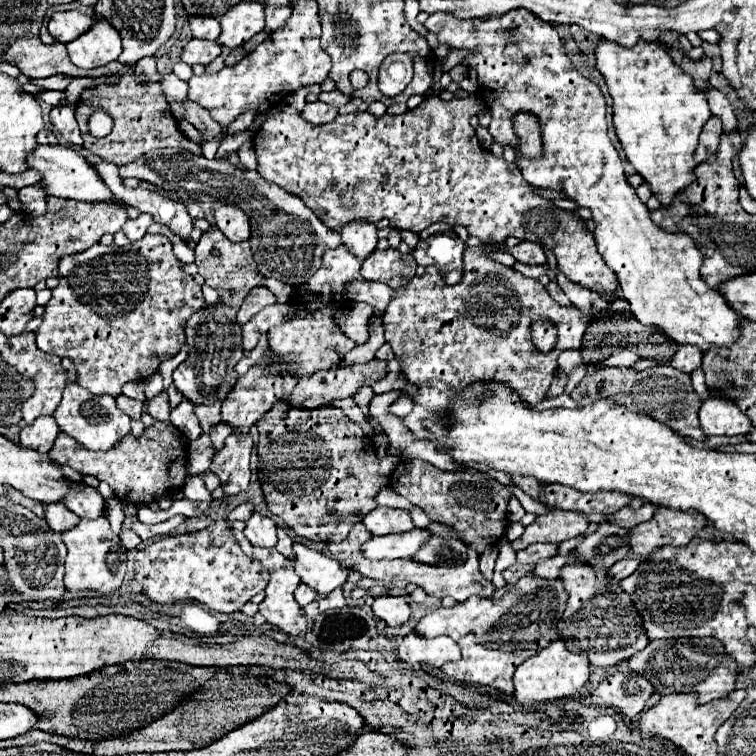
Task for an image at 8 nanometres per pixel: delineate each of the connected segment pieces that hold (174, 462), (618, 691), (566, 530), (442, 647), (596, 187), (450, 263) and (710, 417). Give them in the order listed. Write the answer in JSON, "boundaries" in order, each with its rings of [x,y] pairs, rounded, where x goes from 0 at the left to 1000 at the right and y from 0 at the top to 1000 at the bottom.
{"boundaries":[[[[204,554],[204,562],[196,565],[185,578],[169,573],[169,578],[159,583],[159,589],[143,597],[122,597],[103,589],[101,594],[87,594],[74,599],[69,594],[63,604],[74,607],[77,612],[93,615],[103,626],[124,628],[127,634],[140,636],[153,652],[153,660],[175,668],[198,668],[201,663],[230,657],[230,652],[241,647],[249,628],[246,578],[225,557],[209,557],[209,554]]],[[[812,890],[804,893],[783,917],[783,933],[812,935],[831,951],[852,940],[854,927],[865,917],[865,909],[847,890]]],[[[725,673],[720,681],[712,681],[704,694],[696,697],[693,708],[677,716],[680,729],[696,726],[698,721],[714,718],[741,718],[772,708],[778,700],[778,684],[772,679],[757,679],[746,673]]],[[[542,835],[526,856],[526,872],[542,880],[563,877],[582,885],[590,874],[606,874],[608,858],[603,848],[598,848],[595,843],[563,845],[563,843],[556,843],[550,835]]],[[[680,12],[667,20],[646,20],[638,25],[606,25],[598,17],[582,15],[566,22],[563,38],[577,44],[579,54],[587,60],[627,67],[627,73],[616,75],[614,83],[630,89],[632,104],[638,107],[640,118],[646,118],[646,128],[640,128],[640,134],[651,142],[651,163],[646,165],[646,173],[653,187],[661,192],[685,192],[680,173],[675,171],[675,155],[683,147],[701,147],[714,157],[720,168],[720,210],[688,216],[688,226],[701,245],[717,250],[746,250],[749,261],[759,263],[765,274],[778,274],[783,279],[783,290],[788,295],[788,327],[804,353],[815,361],[820,372],[820,393],[833,398],[833,411],[839,419],[852,430],[868,430],[899,456],[913,454],[926,459],[926,464],[934,464],[939,456],[966,459],[976,448],[979,419],[968,406],[963,406],[955,390],[947,382],[939,382],[926,366],[929,340],[915,313],[910,313],[910,308],[881,308],[873,303],[860,290],[857,274],[831,245],[820,205],[804,181],[799,126],[786,107],[775,104],[759,89],[733,33],[714,28],[714,22],[698,17],[696,12]]],[[[590,306],[556,316],[548,329],[548,343],[558,353],[574,351],[590,377],[603,377],[611,366],[611,332],[614,319],[601,306]]],[[[937,525],[926,538],[926,565],[934,575],[987,575],[995,570],[995,557],[974,533]]]]}

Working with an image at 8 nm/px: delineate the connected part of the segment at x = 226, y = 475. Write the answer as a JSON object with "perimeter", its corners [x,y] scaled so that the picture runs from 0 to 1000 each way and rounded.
{"perimeter":[[[304,573],[296,591],[286,597],[278,623],[288,628],[299,655],[312,655],[328,644],[331,636],[331,573]]]}

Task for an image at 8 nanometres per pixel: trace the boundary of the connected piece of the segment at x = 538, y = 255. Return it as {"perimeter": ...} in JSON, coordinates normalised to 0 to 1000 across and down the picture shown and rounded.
{"perimeter":[[[688,319],[683,327],[667,327],[683,345],[696,348],[696,351],[720,351],[722,348],[722,335],[712,321],[704,319]]]}

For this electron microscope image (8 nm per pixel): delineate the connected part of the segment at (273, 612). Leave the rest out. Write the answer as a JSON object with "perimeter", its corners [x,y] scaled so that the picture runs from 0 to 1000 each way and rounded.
{"perimeter":[[[320,689],[306,690],[304,698],[312,702],[312,713],[315,713],[320,729],[323,729],[325,734],[331,734],[331,737],[347,742],[347,747],[354,750],[354,755],[357,755],[357,771],[354,771],[354,776],[349,779],[352,790],[349,790],[349,795],[344,798],[344,813],[347,813],[354,824],[365,827],[370,835],[376,835],[376,837],[381,837],[381,840],[386,840],[386,843],[392,843],[392,845],[399,845],[402,837],[405,837],[405,816],[402,816],[397,800],[394,800],[392,792],[389,792],[389,782],[392,782],[392,776],[397,774],[397,763],[392,763],[384,739],[378,739],[378,737],[376,737],[373,731],[368,731],[362,724],[360,724],[360,726],[352,726],[352,724],[331,721],[331,716],[323,710],[323,692],[320,692]]]}

